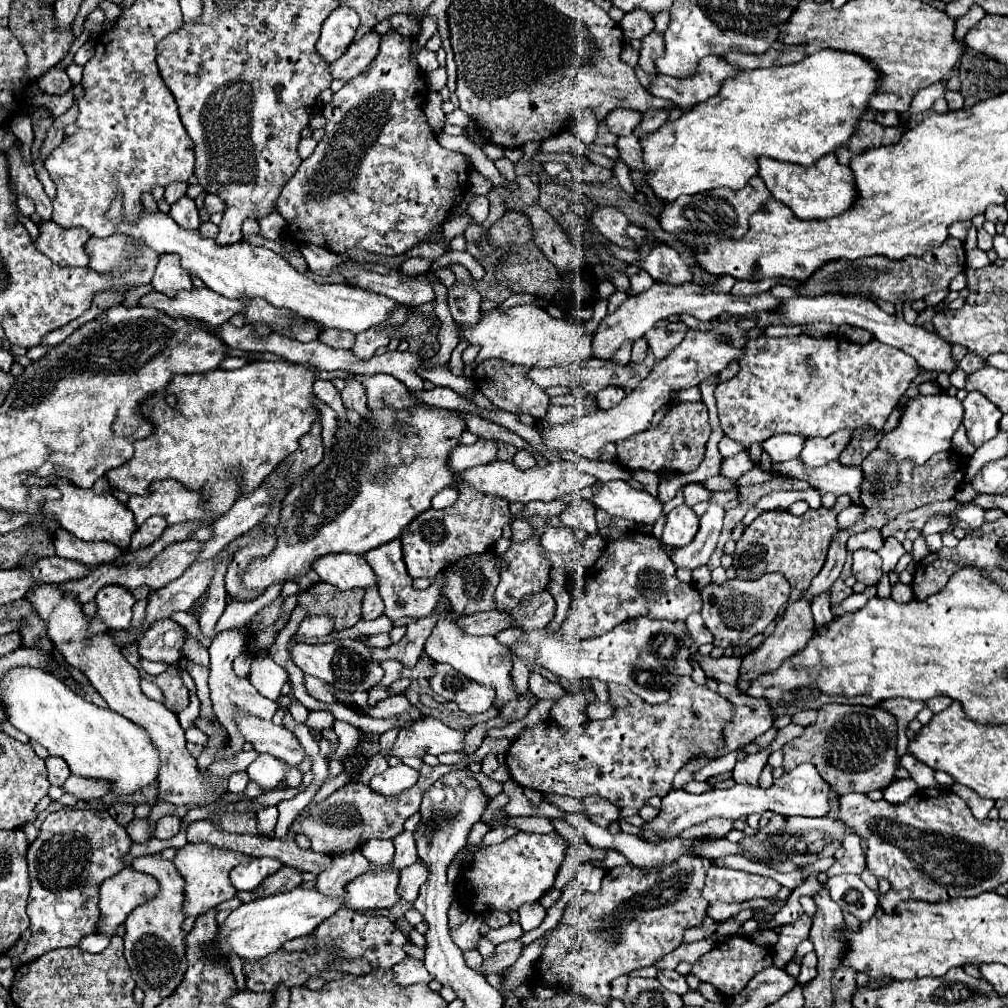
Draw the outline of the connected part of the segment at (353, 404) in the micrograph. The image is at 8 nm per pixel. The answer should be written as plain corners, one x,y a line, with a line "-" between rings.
347,377
345,379
347,385
341,391
343,397
343,405
349,409
355,409
361,417
367,417
369,409
367,409
367,397
365,397
365,385
361,385
361,381
357,381
355,377

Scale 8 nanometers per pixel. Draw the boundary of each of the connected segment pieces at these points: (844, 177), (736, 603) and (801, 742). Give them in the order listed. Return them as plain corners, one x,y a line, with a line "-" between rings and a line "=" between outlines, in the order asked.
835,153
821,157
815,165
803,167
789,161
769,157
759,159
759,177
765,181
771,197
785,203
797,217
803,219
829,219
845,213
857,201
857,185
853,185
853,171
841,165
=
769,573
757,581
733,579
727,581
725,585
713,585
713,583
705,585
701,589
703,599
701,617
705,619
705,625
715,637
713,645
721,649
745,647
751,641
751,637
763,633
765,627
777,617
779,609
789,601
789,593
791,587
781,573
=
831,703
831,705
823,705
819,709
819,717
817,723
805,727
805,733
793,741
789,741
783,747
785,759
783,759
783,767
785,771
811,761
819,775
837,789
839,795
845,793
853,793
853,791
861,791
861,793
869,793
873,789
885,789
889,783
893,783
895,779
895,771
899,769
899,755
897,755
897,719
881,709
869,709
869,707
861,707
861,705
839,705
839,703

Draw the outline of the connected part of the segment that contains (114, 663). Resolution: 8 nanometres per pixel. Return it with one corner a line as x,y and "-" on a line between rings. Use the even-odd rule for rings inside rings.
35,585
27,593
27,597
35,605
39,617
47,623
49,639
55,643
55,649
61,651
65,661
85,673
91,685
107,701
109,709
117,711
119,715
127,717
129,721
133,721
135,725
147,731
153,747
159,751
159,761
161,761
159,797
173,805
217,803
219,797
215,795
213,787
203,779
203,773
197,769
195,757
185,747
185,735
183,735
177,715
169,711
163,703
145,697
145,693
139,687
139,671
125,661
125,657
121,655
121,649
109,639
109,635
99,633
93,639
87,639
89,621
85,619
77,599
71,593
63,593
61,589
57,589
57,585

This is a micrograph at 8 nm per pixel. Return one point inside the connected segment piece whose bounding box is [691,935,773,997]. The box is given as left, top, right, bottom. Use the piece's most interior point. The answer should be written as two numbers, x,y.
728,968

